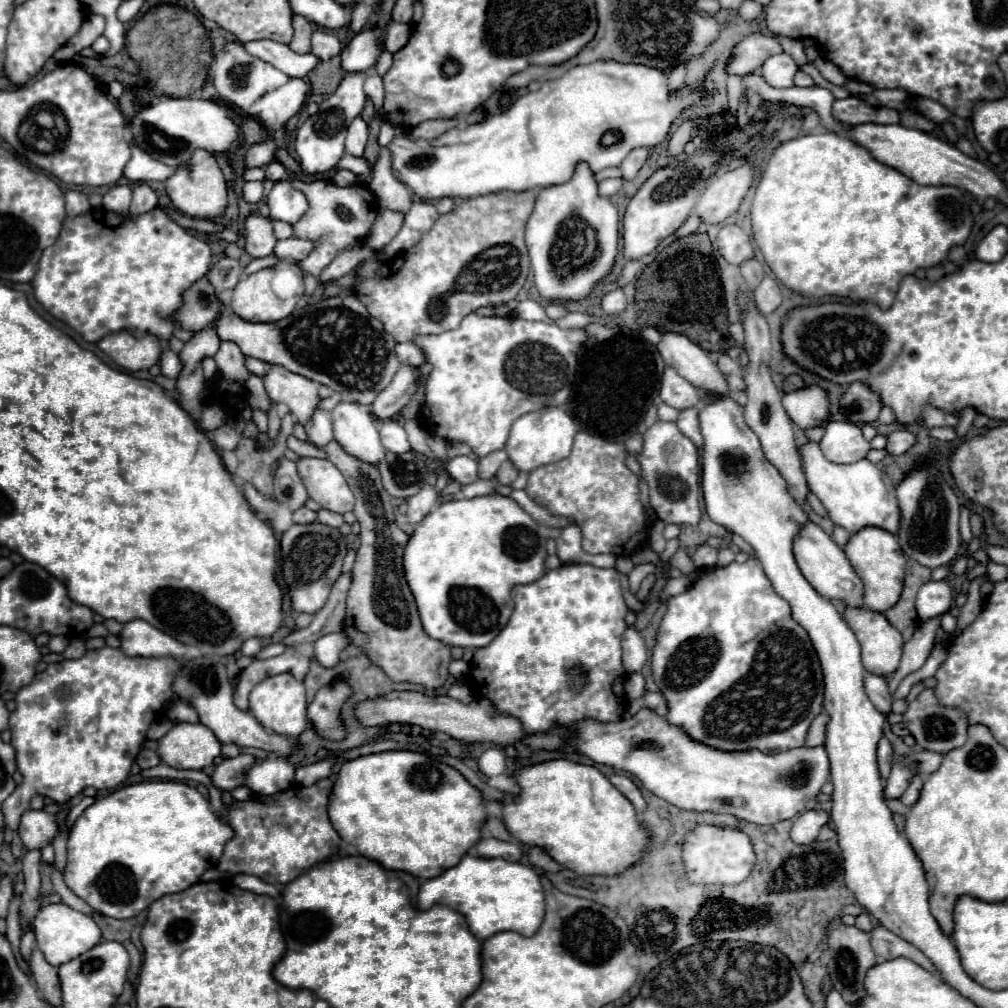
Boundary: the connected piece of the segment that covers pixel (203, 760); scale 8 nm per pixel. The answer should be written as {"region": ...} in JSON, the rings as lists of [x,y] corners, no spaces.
{"region":[[[178,722],[158,742],[158,756],[164,764],[176,770],[204,770],[216,760],[218,754],[218,738],[200,722]]]}

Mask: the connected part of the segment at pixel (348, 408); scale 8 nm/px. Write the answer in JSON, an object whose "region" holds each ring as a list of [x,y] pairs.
{"region":[[[338,402],[332,410],[334,440],[344,446],[350,456],[358,460],[378,464],[384,456],[384,448],[378,436],[378,420],[368,406],[358,402]]]}

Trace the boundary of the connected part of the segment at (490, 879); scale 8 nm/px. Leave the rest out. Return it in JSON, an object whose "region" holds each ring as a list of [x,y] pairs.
{"region":[[[466,854],[454,868],[420,886],[418,908],[428,910],[434,904],[460,912],[466,918],[470,932],[480,940],[504,930],[532,936],[544,918],[544,890],[532,866],[472,854]]]}

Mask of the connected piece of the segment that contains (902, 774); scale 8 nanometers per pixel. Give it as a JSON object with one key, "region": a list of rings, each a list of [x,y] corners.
{"region":[[[918,750],[896,758],[890,778],[886,780],[886,798],[900,798],[916,774],[932,774],[942,762],[942,754]]]}

